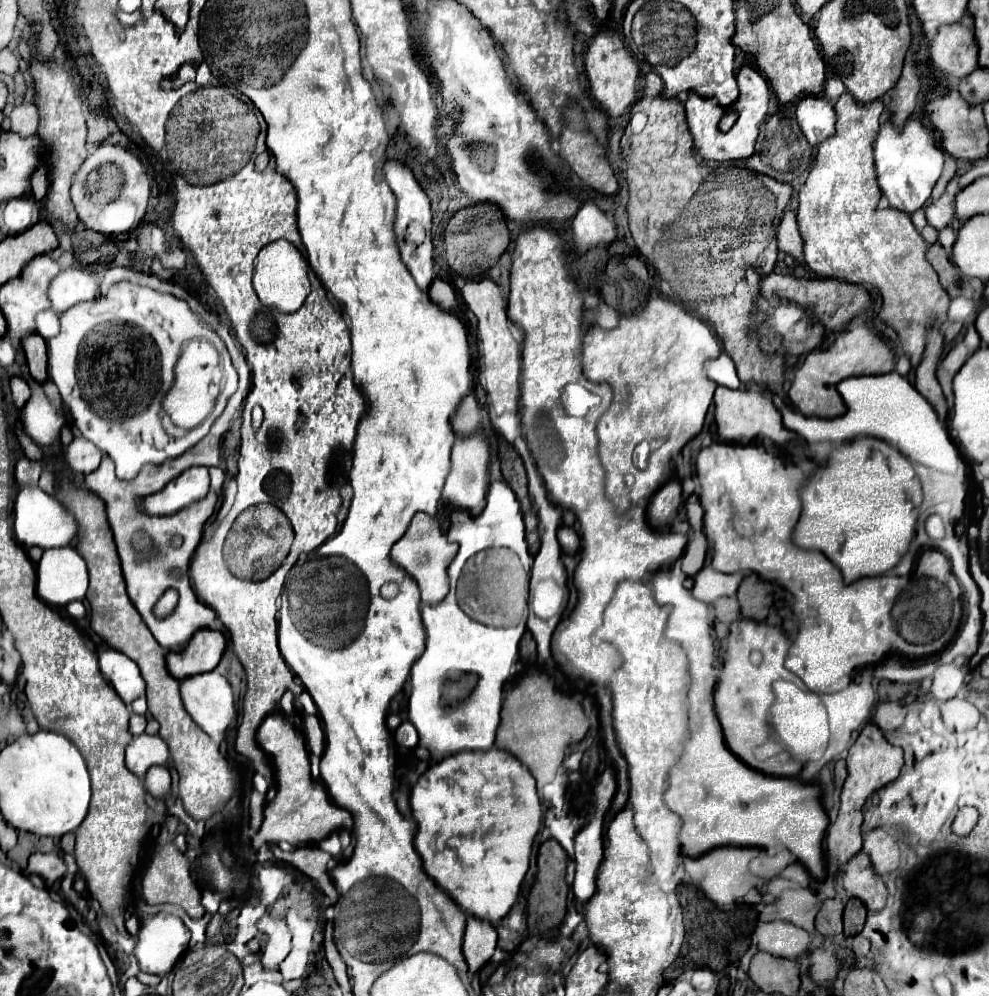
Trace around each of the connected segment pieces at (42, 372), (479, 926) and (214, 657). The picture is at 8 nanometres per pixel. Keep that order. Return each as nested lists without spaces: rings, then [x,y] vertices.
[[[29,334],[23,338],[23,352],[27,358],[27,366],[31,376],[37,382],[47,380],[47,342],[39,334]]]
[[[469,916],[463,940],[463,954],[469,964],[469,970],[477,972],[479,968],[483,968],[491,960],[495,946],[497,946],[497,932],[493,924],[479,922],[473,916]]]
[[[199,630],[180,653],[167,654],[170,674],[183,680],[186,677],[213,670],[225,650],[225,638],[217,630]]]

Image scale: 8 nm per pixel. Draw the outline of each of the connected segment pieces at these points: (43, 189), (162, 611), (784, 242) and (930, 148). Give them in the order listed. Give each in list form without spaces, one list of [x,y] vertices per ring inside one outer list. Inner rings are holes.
[[[45,166],[39,168],[33,174],[33,178],[31,178],[31,194],[33,194],[35,200],[45,198],[45,194],[47,194],[47,176],[49,176],[49,170]]]
[[[167,590],[167,592],[161,596],[161,600],[157,602],[155,614],[157,614],[157,616],[167,616],[169,610],[175,608],[175,604],[177,604],[177,592],[175,592],[175,590]]]
[[[793,210],[785,212],[785,216],[777,228],[777,248],[779,248],[779,252],[789,254],[793,258],[803,256],[803,238],[801,238]]]
[[[885,116],[875,140],[875,166],[879,188],[889,200],[889,206],[905,214],[913,214],[929,200],[933,186],[941,176],[943,150],[939,148],[933,130],[927,128],[921,120],[909,118],[903,130],[897,132],[889,116]]]

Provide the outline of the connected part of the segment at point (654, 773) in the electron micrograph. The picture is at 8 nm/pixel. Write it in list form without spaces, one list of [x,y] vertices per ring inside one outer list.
[[[625,580],[617,586],[611,602],[605,608],[603,614],[603,626],[599,628],[599,638],[613,644],[619,652],[623,664],[615,674],[613,682],[613,724],[615,732],[625,732],[619,736],[619,746],[629,762],[629,808],[633,810],[635,828],[643,842],[649,848],[649,872],[655,874],[657,880],[669,880],[677,866],[683,862],[683,854],[679,850],[679,830],[681,830],[681,818],[667,808],[663,802],[665,784],[669,768],[679,760],[681,744],[687,738],[687,686],[689,686],[689,670],[687,670],[687,656],[681,650],[679,644],[667,640],[663,636],[663,628],[667,624],[669,608],[663,608],[655,602],[653,592],[643,582],[631,582]]]

